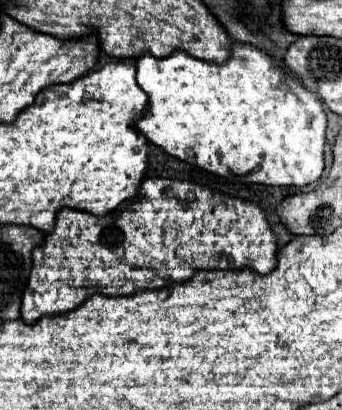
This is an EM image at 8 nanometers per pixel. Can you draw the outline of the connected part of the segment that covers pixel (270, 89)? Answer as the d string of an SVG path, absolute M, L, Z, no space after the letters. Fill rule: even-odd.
M234 42L232 56L224 64L196 60L180 50L166 58L144 54L136 60L136 78L148 96L146 110L136 120L138 130L170 156L216 176L250 176L264 186L308 186L322 176L326 146L322 102L292 74L280 72L266 52Z

